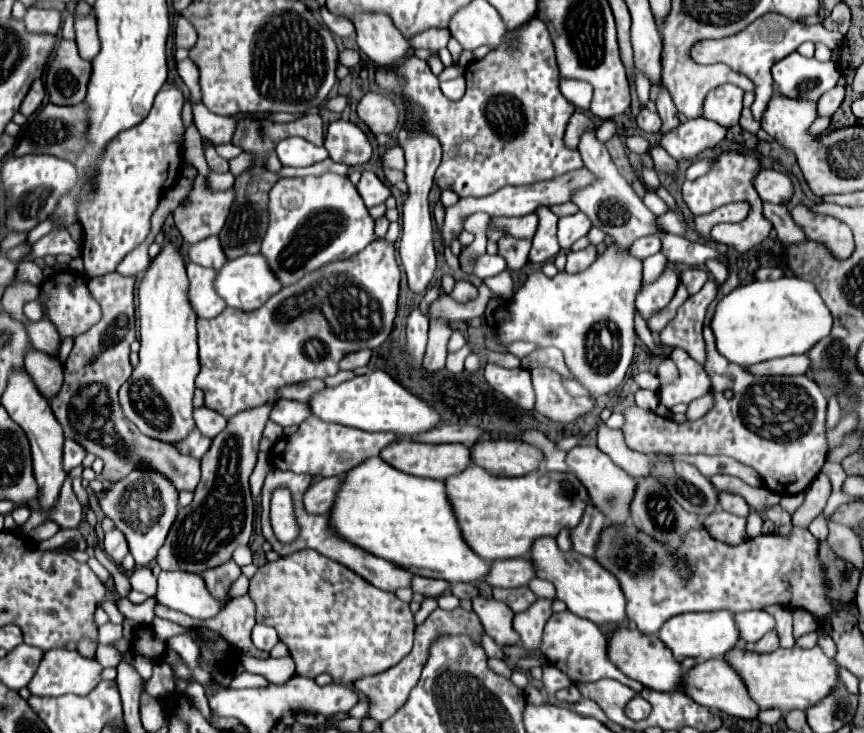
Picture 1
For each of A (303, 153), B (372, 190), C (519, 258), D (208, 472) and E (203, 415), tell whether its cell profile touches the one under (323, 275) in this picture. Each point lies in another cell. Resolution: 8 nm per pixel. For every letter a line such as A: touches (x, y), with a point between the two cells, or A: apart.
A: apart
B: apart
C: apart
D: touches (250, 409)
E: touches (215, 411)

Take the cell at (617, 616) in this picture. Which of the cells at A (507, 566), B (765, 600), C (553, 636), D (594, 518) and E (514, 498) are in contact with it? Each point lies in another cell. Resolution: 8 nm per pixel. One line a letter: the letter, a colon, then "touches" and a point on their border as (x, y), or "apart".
A: touches (533, 565)
B: touches (617, 581)
C: touches (586, 618)
D: touches (581, 554)
E: touches (539, 538)

